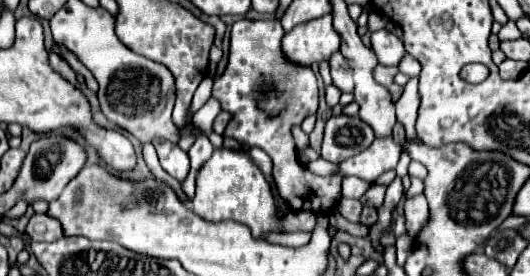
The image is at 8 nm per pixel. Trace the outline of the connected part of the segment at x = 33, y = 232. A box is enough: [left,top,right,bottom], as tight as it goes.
[25,213,63,243]

